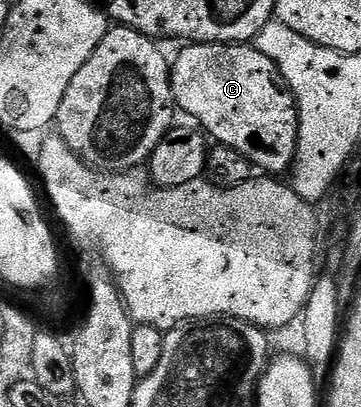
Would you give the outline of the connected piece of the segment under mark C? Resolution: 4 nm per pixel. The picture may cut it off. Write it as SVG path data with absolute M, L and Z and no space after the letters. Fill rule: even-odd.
M189 43L184 46L185 50L178 55L177 61L172 62L171 65L171 80L173 82L173 99L178 110L181 109L189 117L194 117L199 124L200 128L204 130L210 138L214 137L214 142L217 145L226 145L228 149L234 149L239 151L239 155L243 155L246 159L252 163L258 170L266 169L266 174L269 175L281 175L277 173L288 174L290 170L294 168L297 159L297 140L299 139L299 133L301 131L301 118L297 114L297 101L293 97L293 93L289 89L289 86L285 84L283 75L275 67L275 63L271 59L267 59L267 55L263 55L249 43L242 43L239 45L207 45L204 43Z

